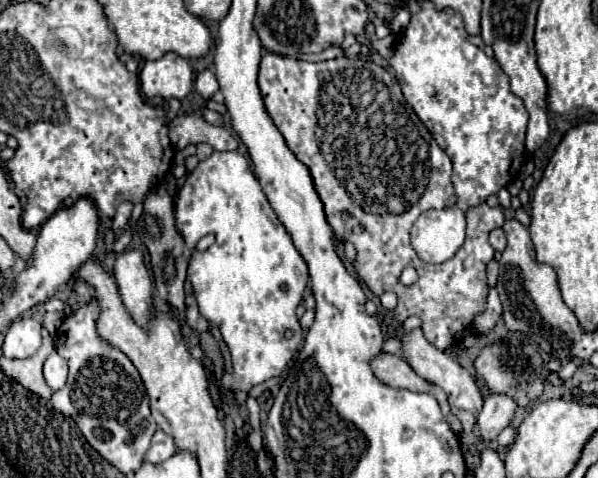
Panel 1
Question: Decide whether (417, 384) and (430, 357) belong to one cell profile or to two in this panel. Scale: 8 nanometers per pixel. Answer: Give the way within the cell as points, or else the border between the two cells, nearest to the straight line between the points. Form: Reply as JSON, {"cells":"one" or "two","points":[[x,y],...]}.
{"cells":"two","points":[[402,357],[419,377],[438,385],[445,391],[451,411],[461,421],[463,427]]}

